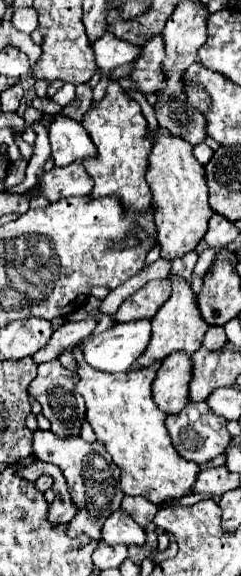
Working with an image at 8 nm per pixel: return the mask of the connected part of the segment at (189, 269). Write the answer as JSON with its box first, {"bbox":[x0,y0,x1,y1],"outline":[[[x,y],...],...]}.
{"bbox":[171,251,197,283],"outline":[[[195,251],[191,255],[183,255],[183,259],[175,259],[171,263],[171,275],[183,277],[183,279],[187,279],[187,283],[191,283],[195,263],[197,263],[197,253]]]}

